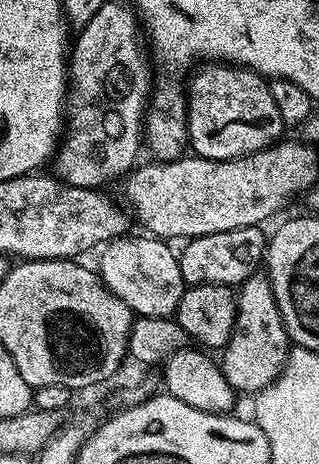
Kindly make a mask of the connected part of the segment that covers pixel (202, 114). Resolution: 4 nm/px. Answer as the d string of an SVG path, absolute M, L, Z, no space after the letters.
M207 61L191 77L191 84L185 90L187 142L198 158L239 159L284 138L281 113L273 102L273 93L269 93L269 82L264 76L247 67Z

